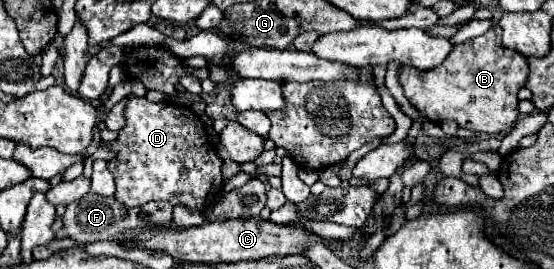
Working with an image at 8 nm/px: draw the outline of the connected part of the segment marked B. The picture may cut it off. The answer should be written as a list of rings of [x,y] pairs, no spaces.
[[[492,25],[484,35],[456,45],[450,57],[442,65],[438,65],[438,69],[428,69],[426,73],[418,73],[418,69],[406,69],[406,65],[402,65],[398,81],[404,89],[406,99],[432,123],[454,119],[460,127],[466,129],[474,129],[480,133],[500,133],[512,129],[514,123],[518,121],[518,91],[522,85],[526,85],[528,71],[530,71],[528,59],[522,57],[520,53],[506,49],[502,45],[500,25]]]

